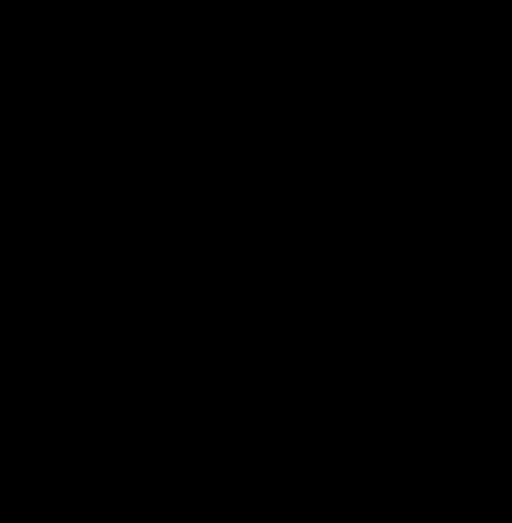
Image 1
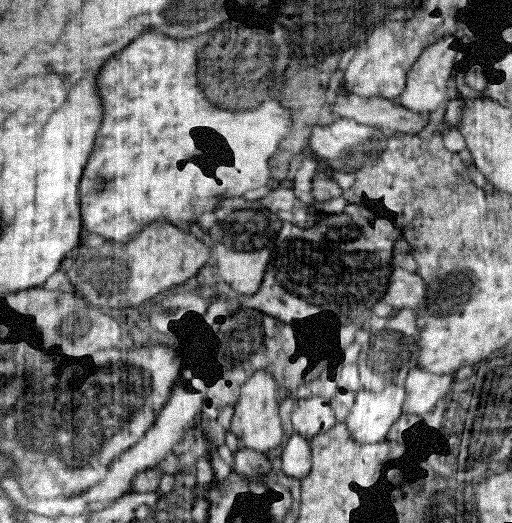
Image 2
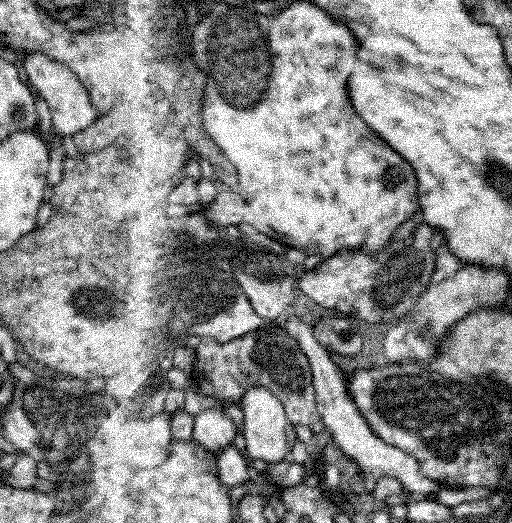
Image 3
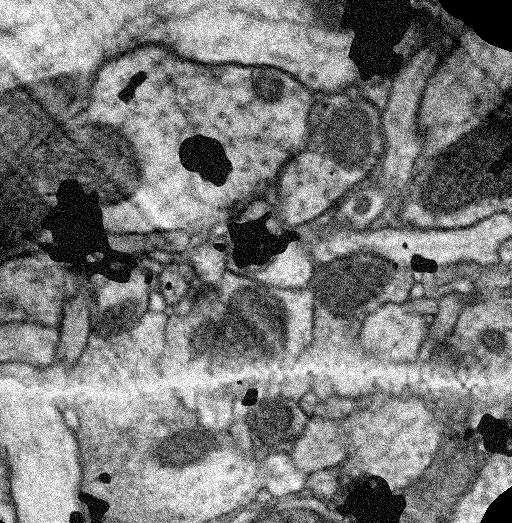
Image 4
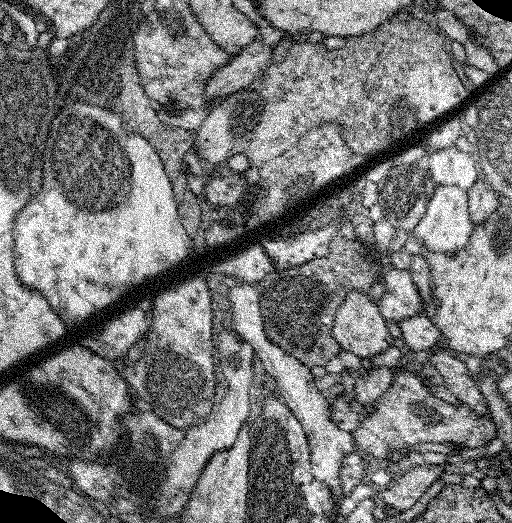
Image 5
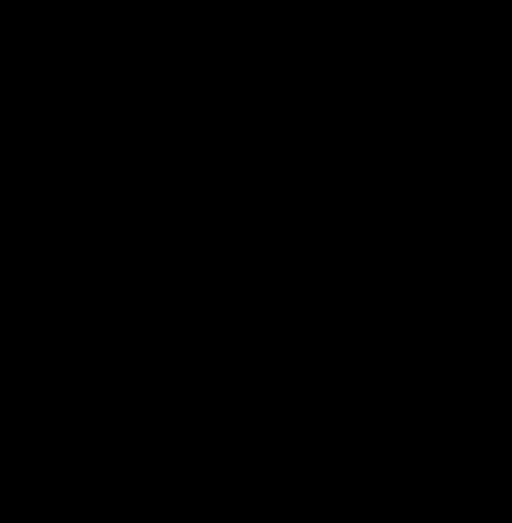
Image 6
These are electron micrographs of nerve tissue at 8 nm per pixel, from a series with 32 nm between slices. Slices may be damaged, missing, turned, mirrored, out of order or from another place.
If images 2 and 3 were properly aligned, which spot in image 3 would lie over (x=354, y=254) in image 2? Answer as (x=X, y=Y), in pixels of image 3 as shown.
(x=171, y=258)

